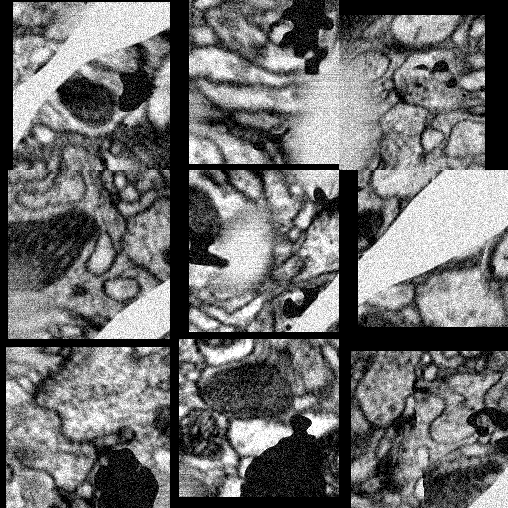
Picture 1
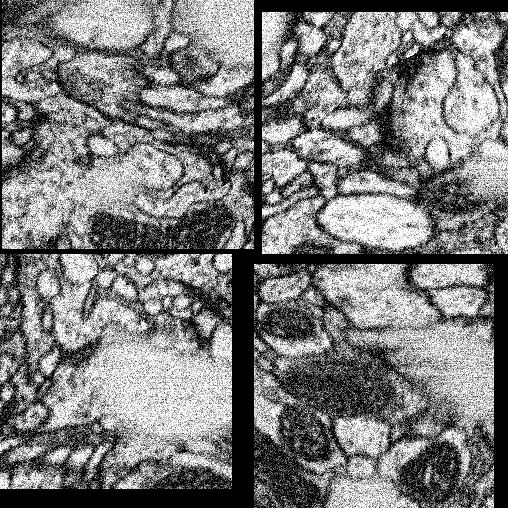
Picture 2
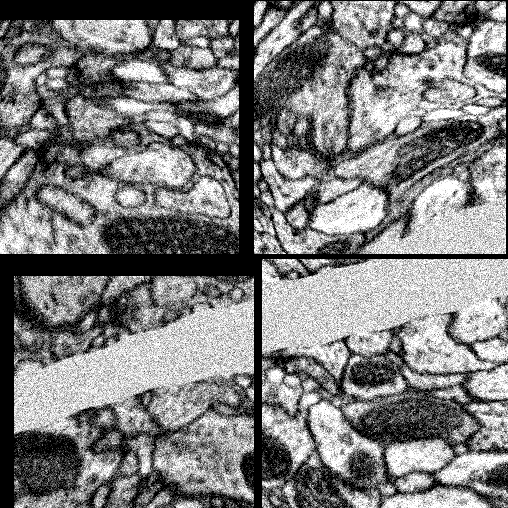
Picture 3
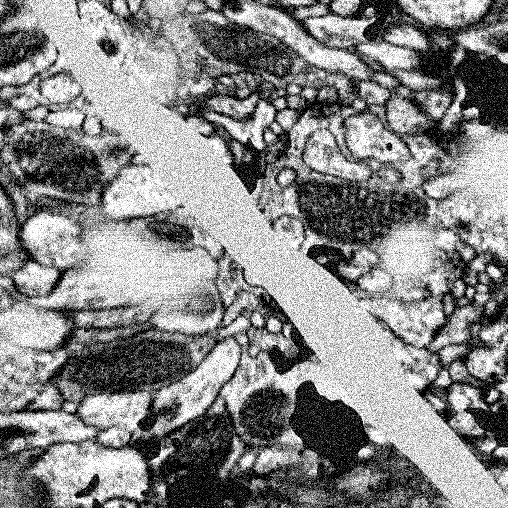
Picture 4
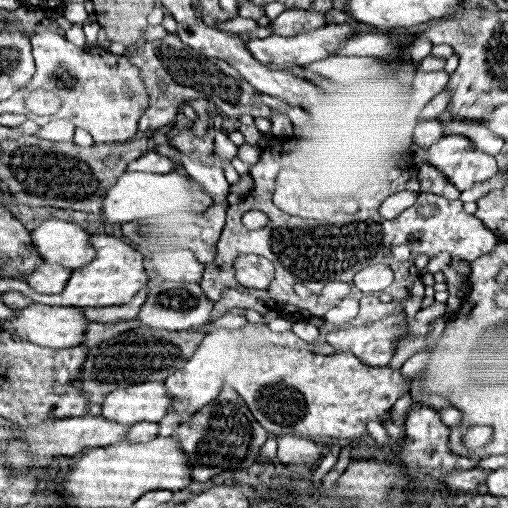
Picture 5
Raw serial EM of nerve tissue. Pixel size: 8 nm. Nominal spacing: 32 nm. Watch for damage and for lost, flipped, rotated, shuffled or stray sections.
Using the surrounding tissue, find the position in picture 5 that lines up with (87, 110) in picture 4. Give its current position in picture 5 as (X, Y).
(74, 121)

